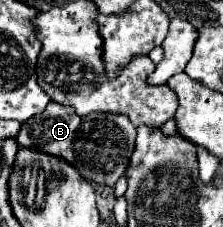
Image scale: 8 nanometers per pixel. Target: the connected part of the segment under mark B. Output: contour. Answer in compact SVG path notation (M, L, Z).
M49 102L49 106L29 118L17 134L17 142L25 148L35 148L45 154L61 156L71 166L79 170L79 174L87 182L107 184L113 186L121 174L125 174L129 166L129 158L133 154L137 128L129 122L125 116L115 114L89 114L89 116L77 116L75 110L69 110L69 106L59 106L57 102Z

